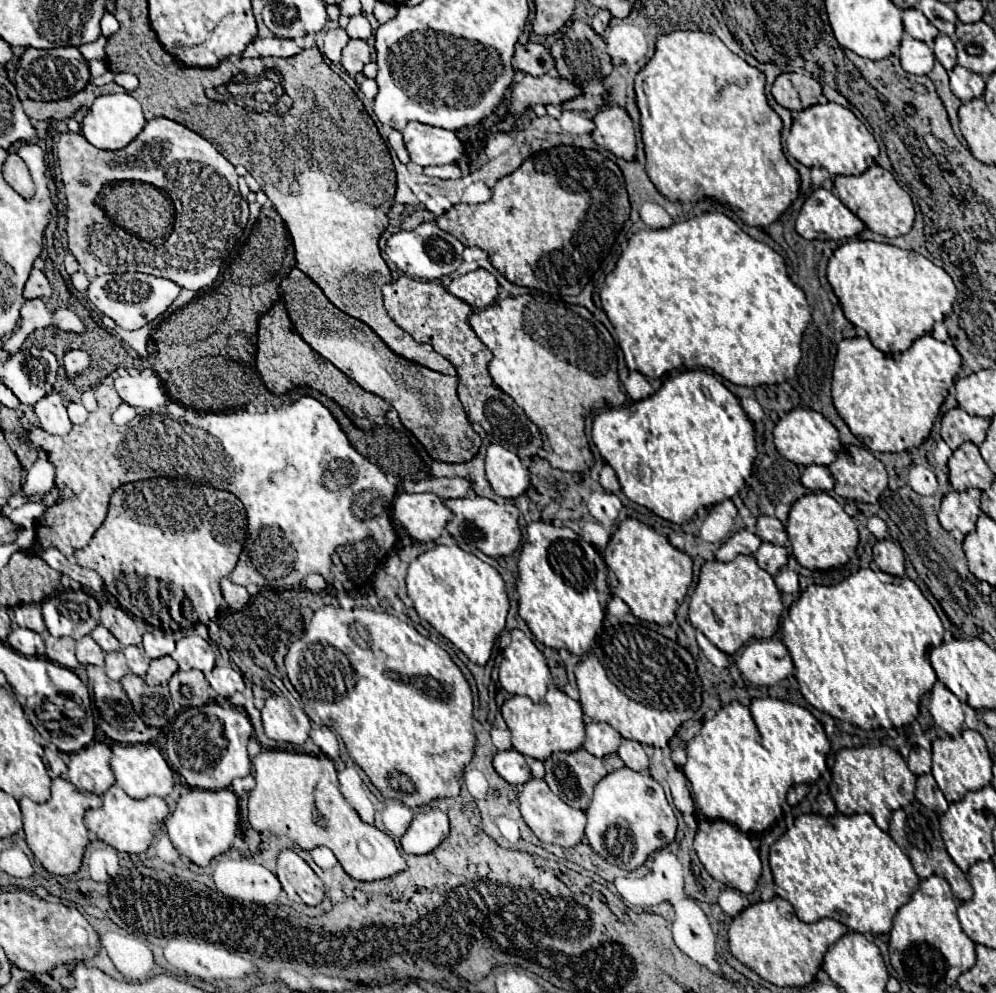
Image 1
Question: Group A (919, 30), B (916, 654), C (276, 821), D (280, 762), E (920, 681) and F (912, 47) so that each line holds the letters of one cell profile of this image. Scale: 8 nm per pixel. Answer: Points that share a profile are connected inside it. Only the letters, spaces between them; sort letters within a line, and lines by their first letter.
A
B E
C D
F

